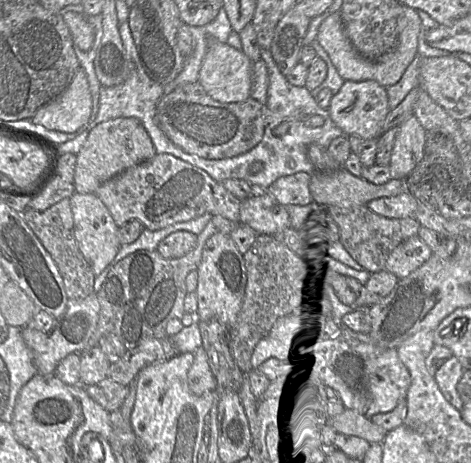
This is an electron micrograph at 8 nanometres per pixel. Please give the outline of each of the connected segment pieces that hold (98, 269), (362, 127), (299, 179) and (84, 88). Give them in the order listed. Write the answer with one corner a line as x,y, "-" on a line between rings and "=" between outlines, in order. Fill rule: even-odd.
75,192
70,197
70,207
74,222
74,237
78,249
91,266
94,275
98,276
112,262
120,248
119,227
117,227
106,206
95,193
=
346,80
339,91
333,94
327,110
332,121
343,134
377,139
383,133
382,126
390,111
387,90
374,80
359,82
=
306,172
282,176
267,191
281,205
309,205
314,200
309,189
310,178
311,174
=
80,66
68,87
40,107
31,120
48,130
73,133
88,123
91,108
88,80

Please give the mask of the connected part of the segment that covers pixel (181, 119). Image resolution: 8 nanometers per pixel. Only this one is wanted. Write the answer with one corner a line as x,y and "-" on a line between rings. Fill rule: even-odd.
198,82
186,83
161,97
156,108
155,122
184,152
217,161
244,155
262,141
265,108
266,105
252,97
243,102
221,103
212,99

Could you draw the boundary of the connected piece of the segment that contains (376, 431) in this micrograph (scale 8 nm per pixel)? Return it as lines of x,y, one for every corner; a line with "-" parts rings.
344,409
332,425
338,433
362,438
370,444
383,442
387,433
370,419
350,409

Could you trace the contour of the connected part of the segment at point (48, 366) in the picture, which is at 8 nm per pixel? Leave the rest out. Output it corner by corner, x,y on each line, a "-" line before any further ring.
97,293
84,299
68,299
65,311
55,319
55,325
48,333
29,327
23,327
22,337
33,353
33,363
41,375
54,375
59,363
71,353
81,353
88,347
88,342
96,330
100,305

